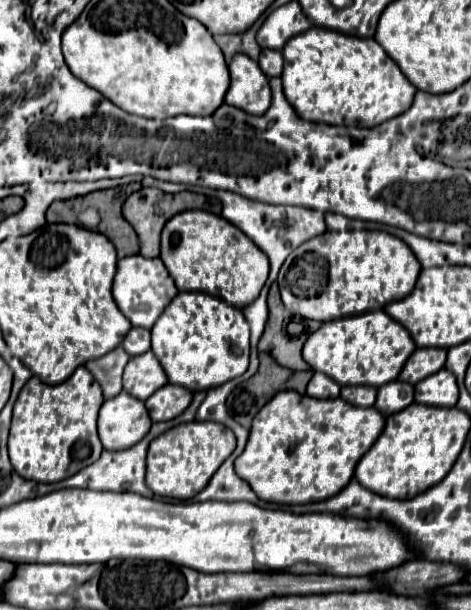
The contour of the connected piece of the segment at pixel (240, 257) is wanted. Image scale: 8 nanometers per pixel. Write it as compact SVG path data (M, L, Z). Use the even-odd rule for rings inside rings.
M185 210L185 212L173 216L165 224L165 228L161 232L161 260L165 262L171 278L175 280L177 290L205 292L215 298L223 298L225 302L229 302L231 306L237 306L237 308L245 308L247 304L251 304L257 298L257 294L261 292L261 288L267 280L267 274L269 274L267 256L249 238L245 238L245 234L241 234L241 230L237 230L237 226L233 226L231 222L225 222L225 218L220 215L209 214L205 210Z

